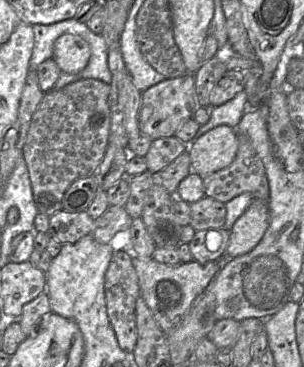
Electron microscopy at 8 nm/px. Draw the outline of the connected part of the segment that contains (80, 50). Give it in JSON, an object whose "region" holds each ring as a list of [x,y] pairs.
{"region":[[[64,33],[54,43],[52,58],[60,71],[76,74],[89,62],[91,55],[88,42],[77,34]]]}

